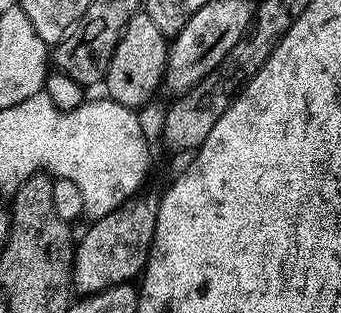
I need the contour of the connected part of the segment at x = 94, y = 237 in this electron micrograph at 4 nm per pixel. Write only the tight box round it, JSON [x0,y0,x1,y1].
[72,199,157,293]

